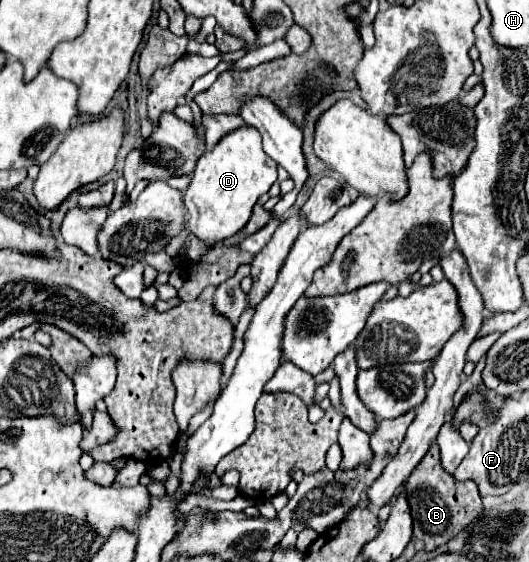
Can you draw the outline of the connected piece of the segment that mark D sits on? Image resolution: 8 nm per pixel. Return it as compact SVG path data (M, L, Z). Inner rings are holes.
M243 125L227 133L211 151L205 151L193 171L191 185L185 191L189 209L189 227L209 245L235 235L251 217L257 199L277 181L277 163L263 151L263 137L257 127Z

